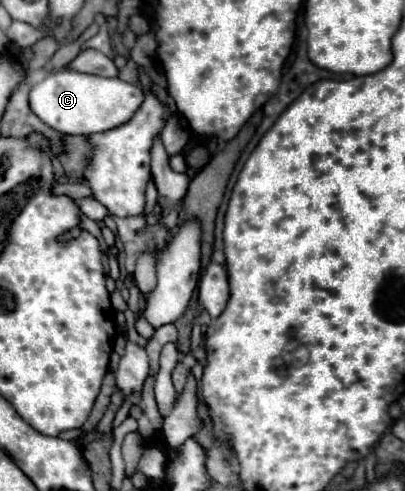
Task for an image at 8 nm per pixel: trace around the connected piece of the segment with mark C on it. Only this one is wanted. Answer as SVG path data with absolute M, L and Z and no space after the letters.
M64 68L36 82L30 88L28 100L32 112L50 128L62 134L90 136L96 132L112 130L128 122L144 102L144 92L142 88L128 84L120 78L102 78L102 76L82 74L72 68Z

